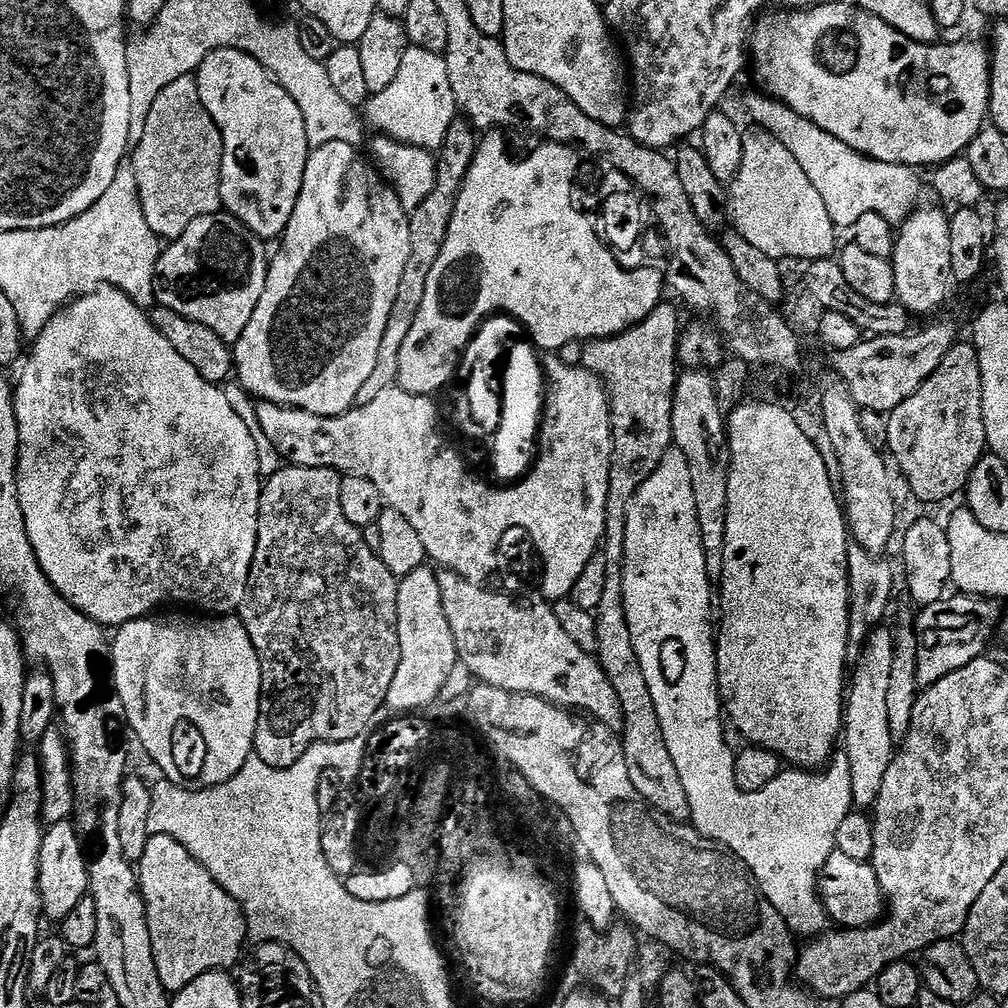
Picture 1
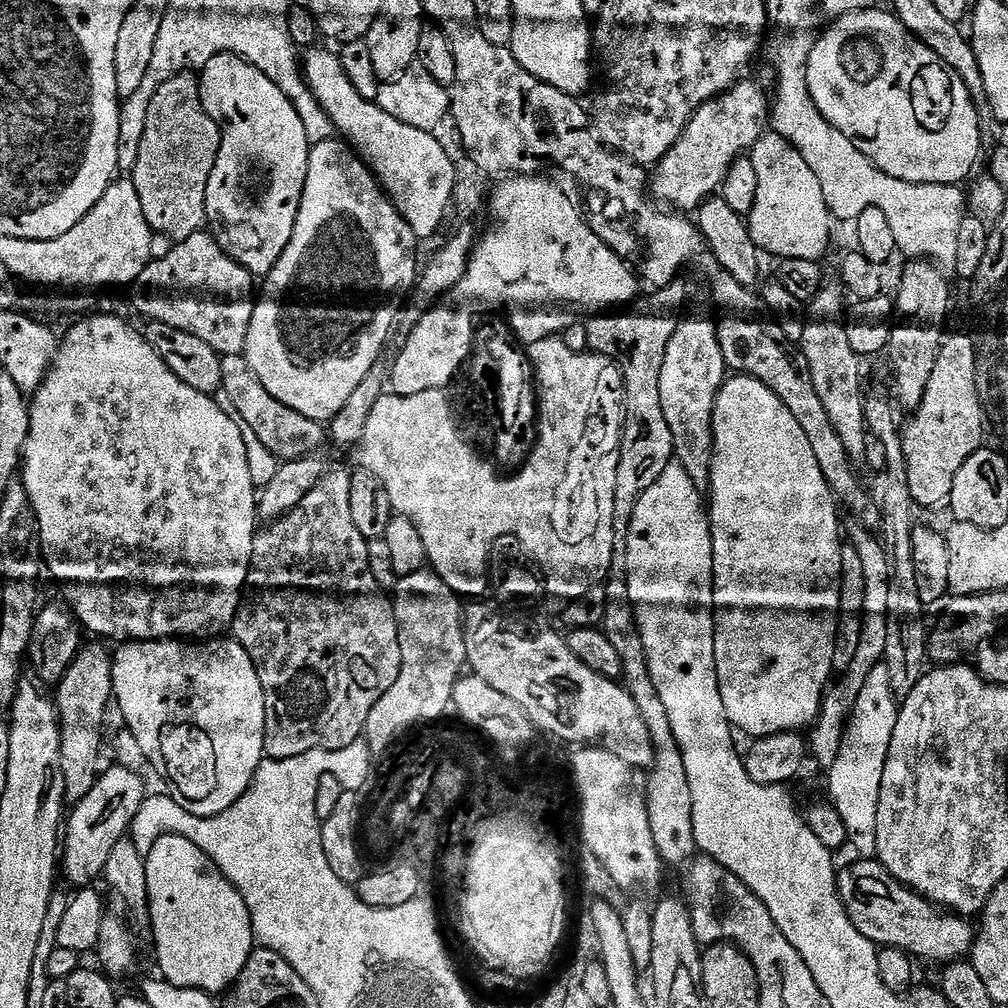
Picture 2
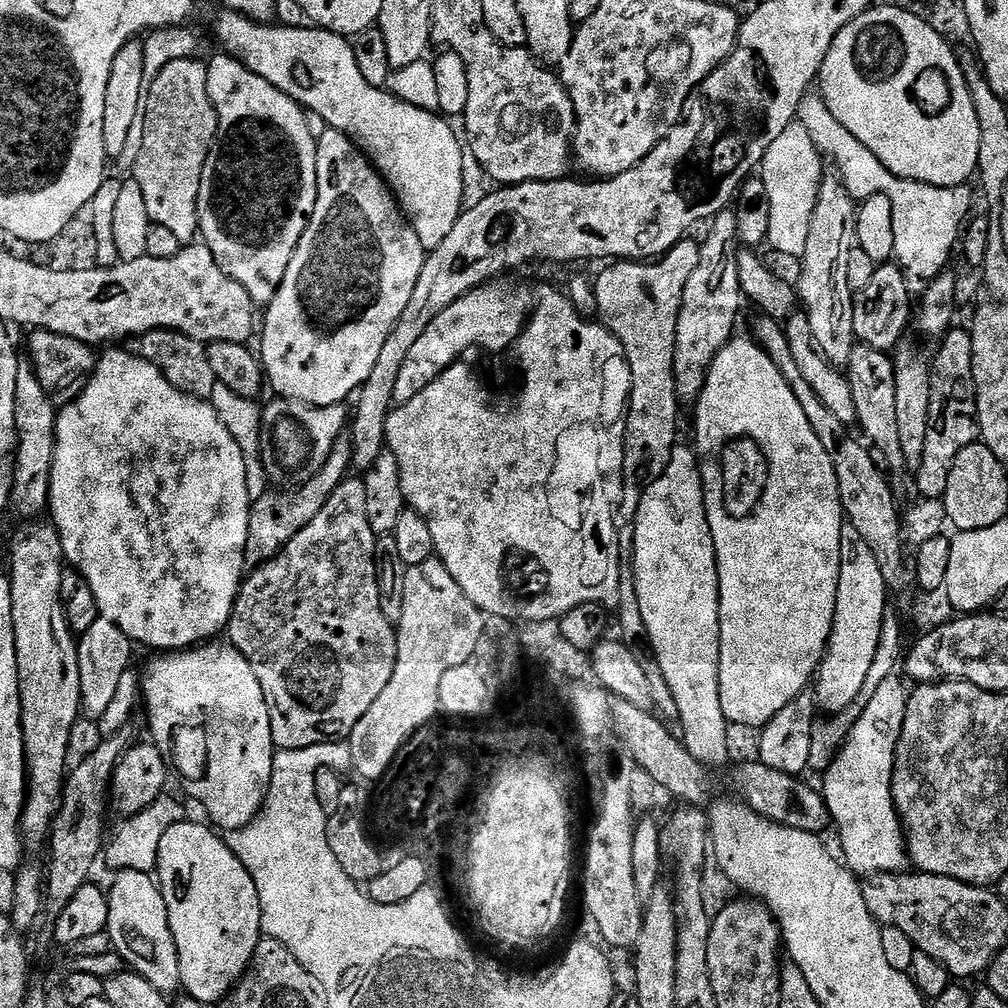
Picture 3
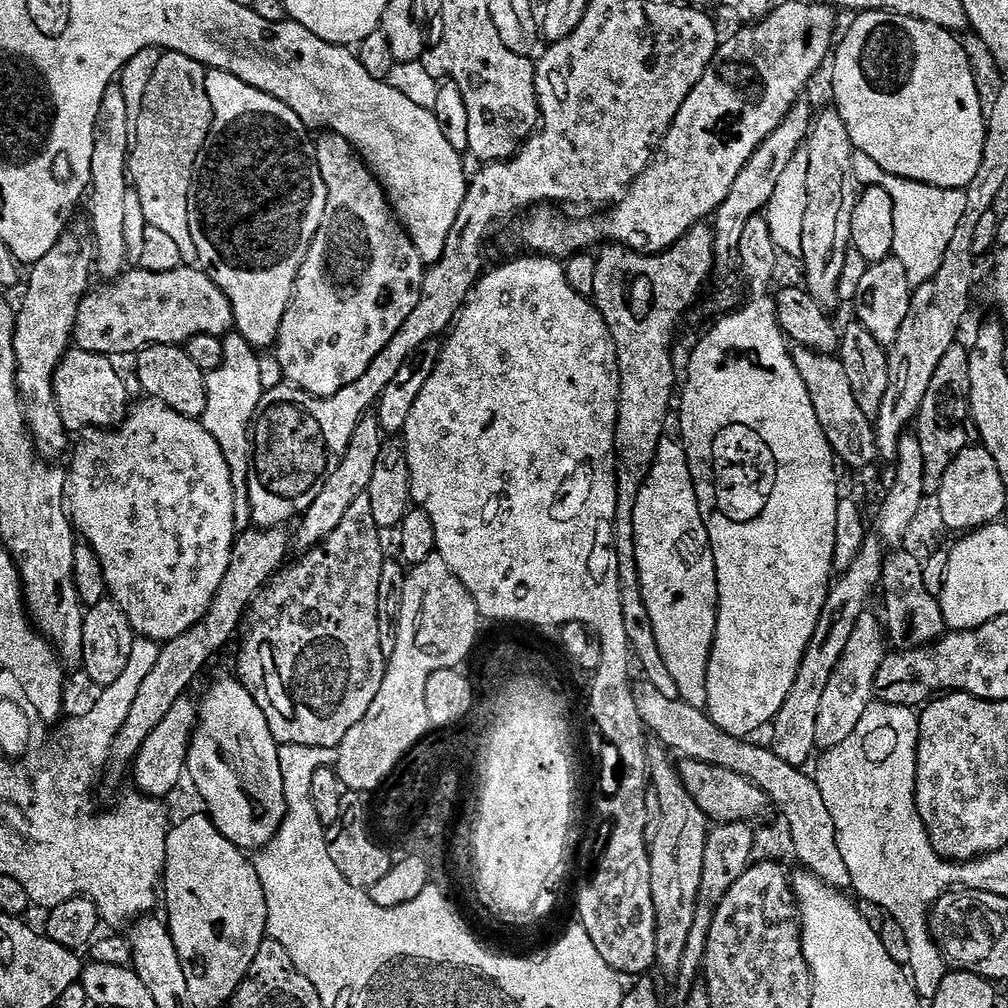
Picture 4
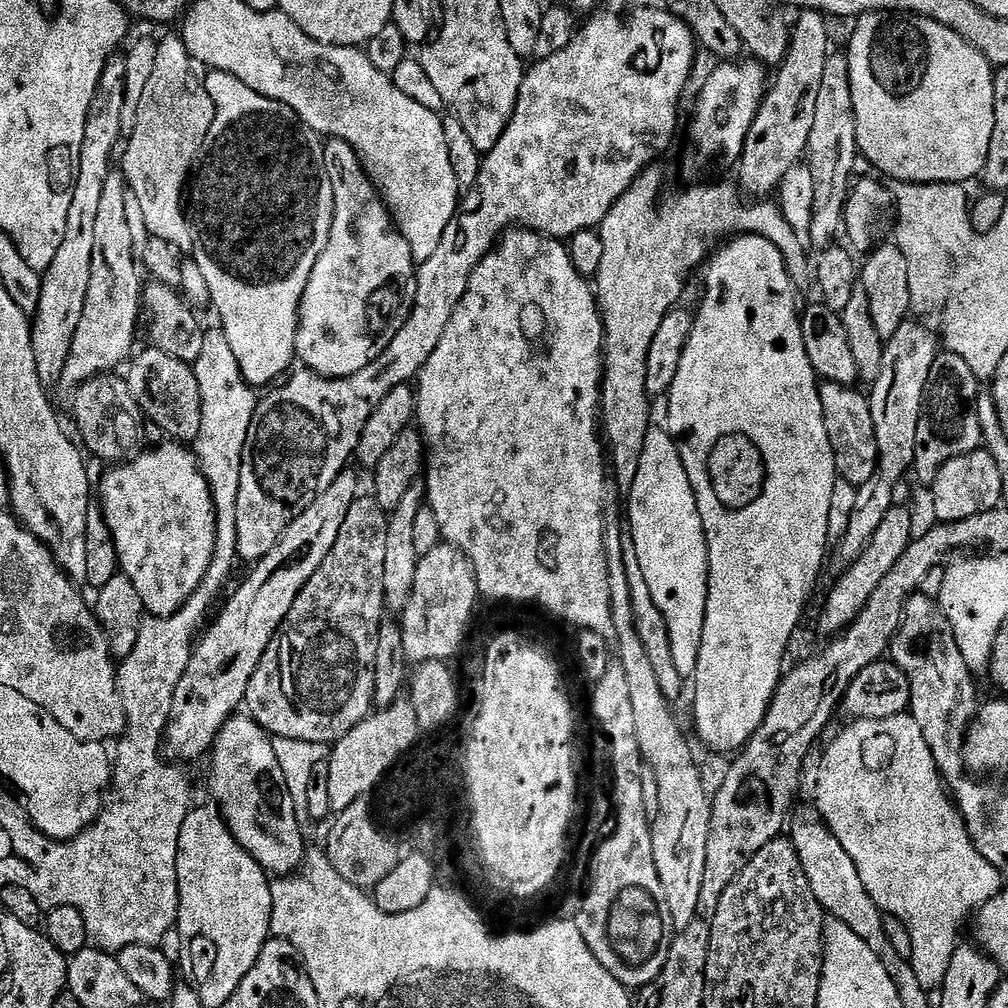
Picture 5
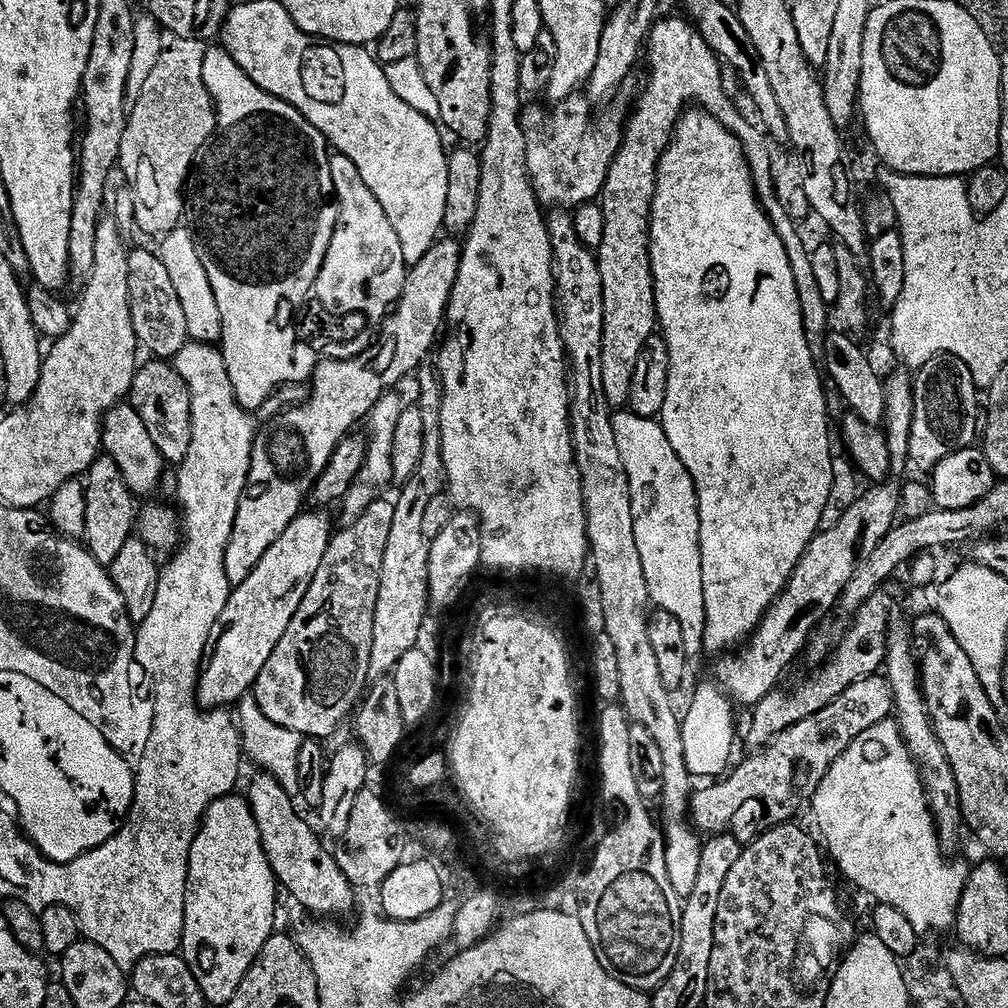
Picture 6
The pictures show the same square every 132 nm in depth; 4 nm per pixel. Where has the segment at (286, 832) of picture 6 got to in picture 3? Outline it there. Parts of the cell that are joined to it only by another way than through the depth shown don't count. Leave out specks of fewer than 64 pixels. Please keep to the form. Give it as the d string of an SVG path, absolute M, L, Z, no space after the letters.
M205 642L191 650L157 655L160 657L149 662L144 676L142 672L142 704L148 707L151 743L160 752L170 754L175 775L177 772L184 783L185 794L208 811L207 819L217 829L225 828L225 833L231 834L245 828L264 805L272 777L274 745L262 686L250 662L231 643L220 643Z

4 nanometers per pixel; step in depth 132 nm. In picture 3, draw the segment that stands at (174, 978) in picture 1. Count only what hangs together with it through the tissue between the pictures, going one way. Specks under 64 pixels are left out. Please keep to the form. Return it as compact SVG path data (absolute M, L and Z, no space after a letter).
M188 823L170 826L162 834L154 857L154 872L168 911L170 934L174 938L178 954L183 991L203 1006L216 1006L231 993L240 975L248 969L250 958L262 939L262 914L254 878L250 878L250 874L229 850L227 843L223 839L219 840L215 836L217 833L207 823Z

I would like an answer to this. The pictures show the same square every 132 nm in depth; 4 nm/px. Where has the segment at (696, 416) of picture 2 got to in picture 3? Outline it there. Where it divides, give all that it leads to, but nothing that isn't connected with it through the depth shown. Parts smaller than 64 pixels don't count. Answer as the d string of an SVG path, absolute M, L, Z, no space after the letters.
M725 210L713 216L708 233L699 241L700 257L698 266L694 266L694 274L690 274L690 282L686 282L686 290L682 294L682 306L678 314L678 334L674 346L674 378L676 394L681 401L695 401L700 394L700 387L714 362L718 350L733 339L732 327L736 324L736 315L742 305L740 279L736 265L738 222L736 213Z

